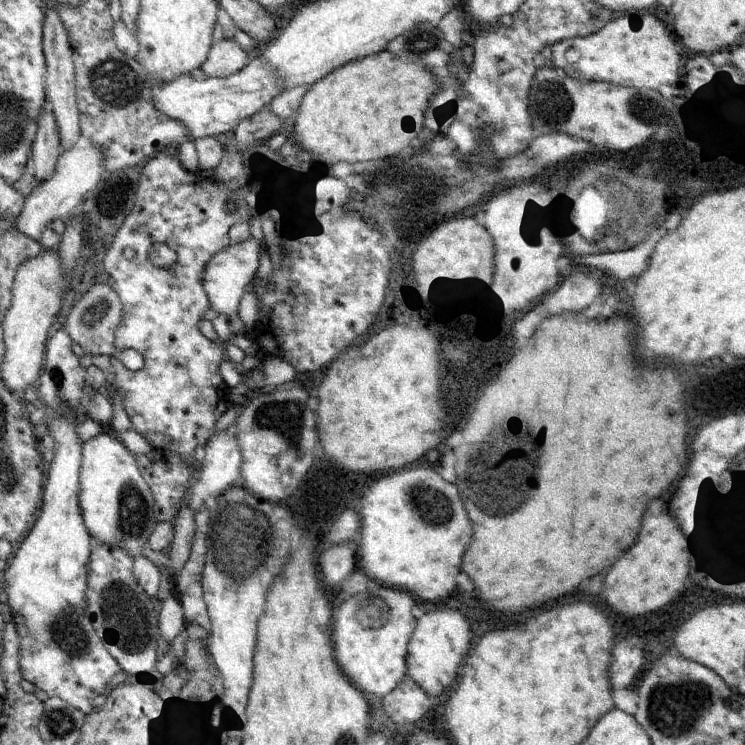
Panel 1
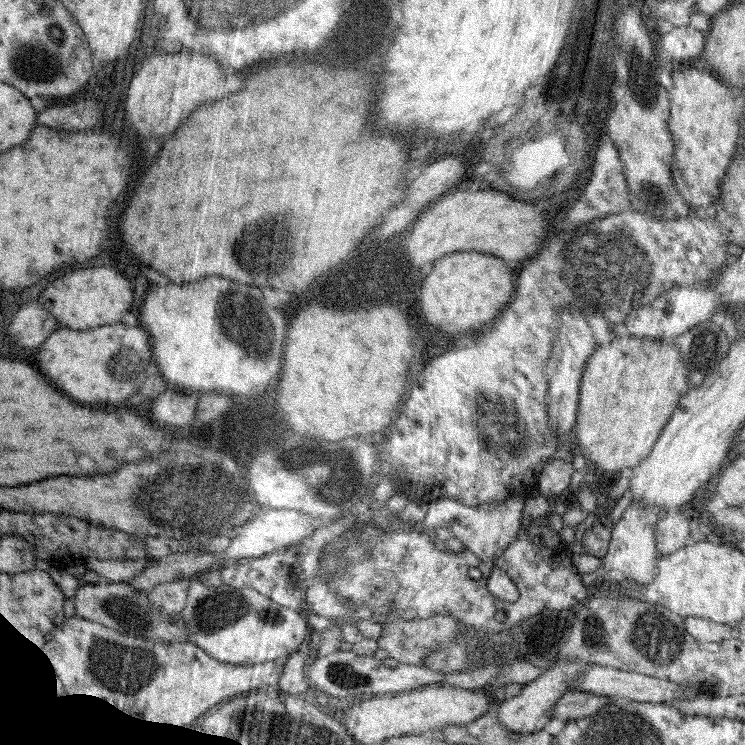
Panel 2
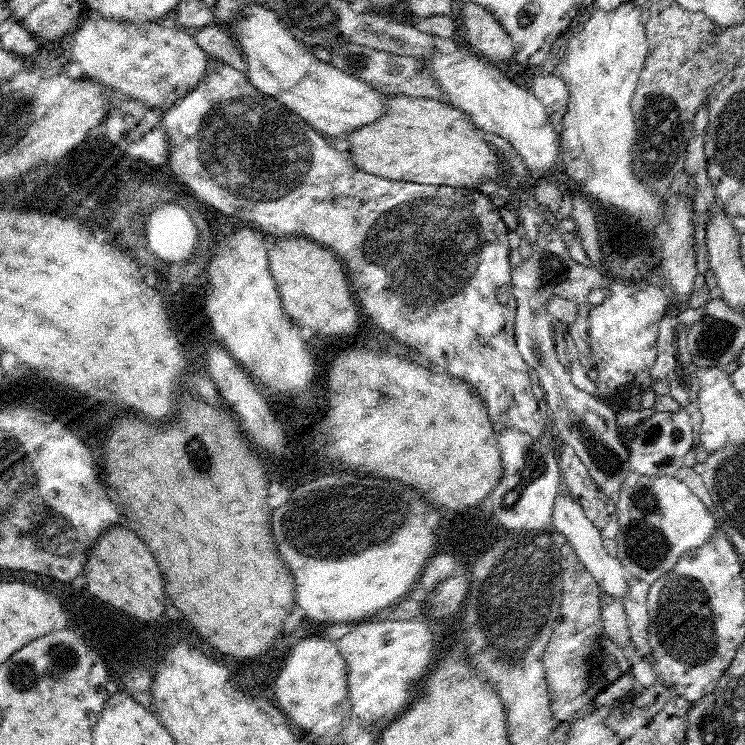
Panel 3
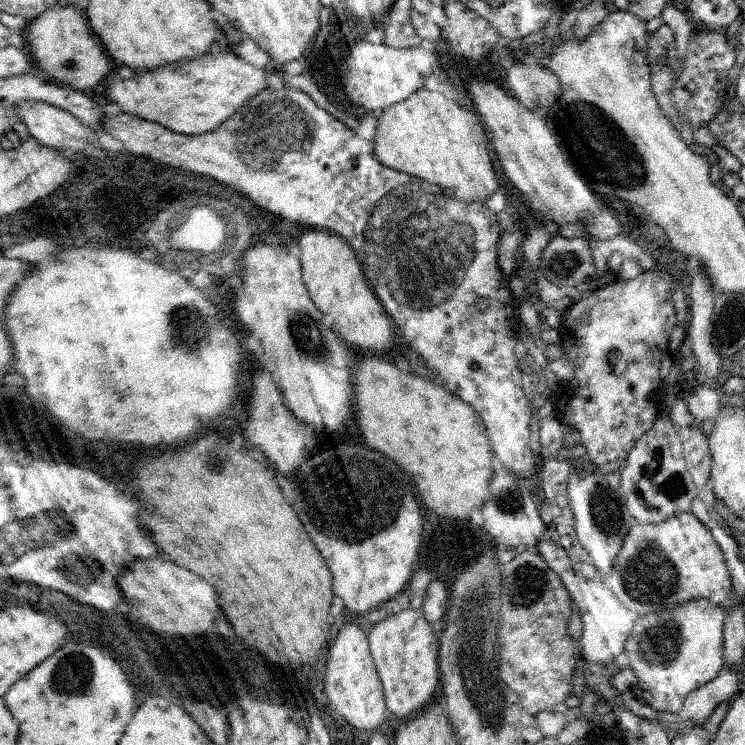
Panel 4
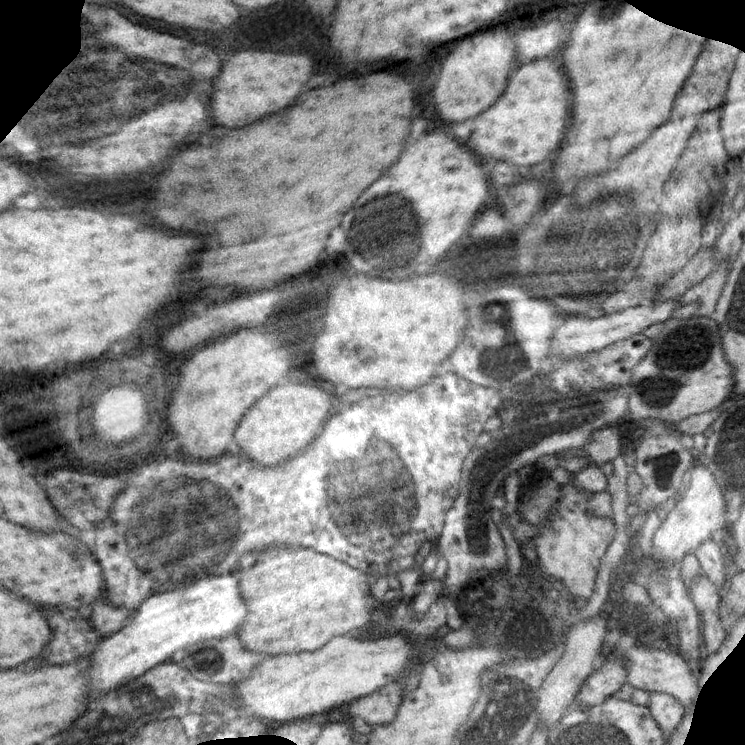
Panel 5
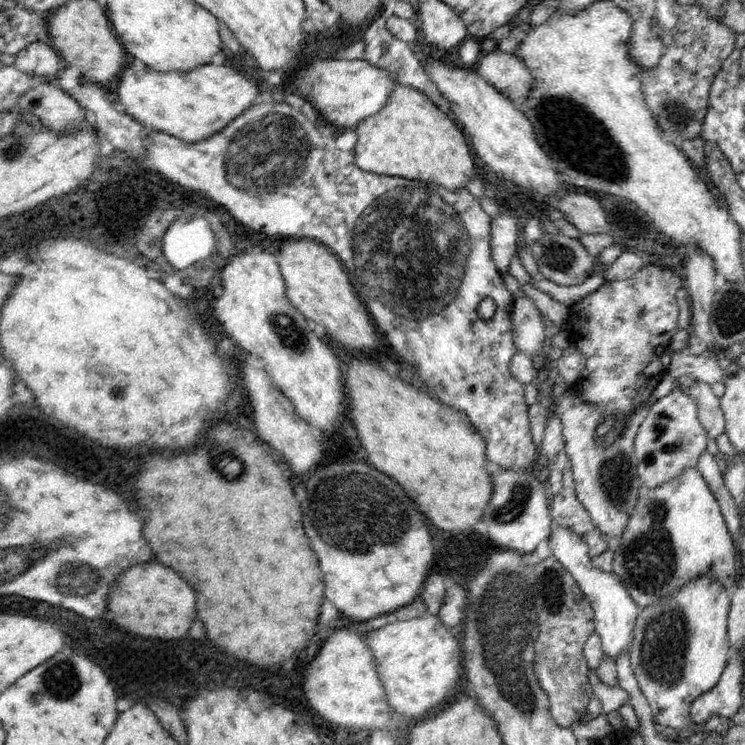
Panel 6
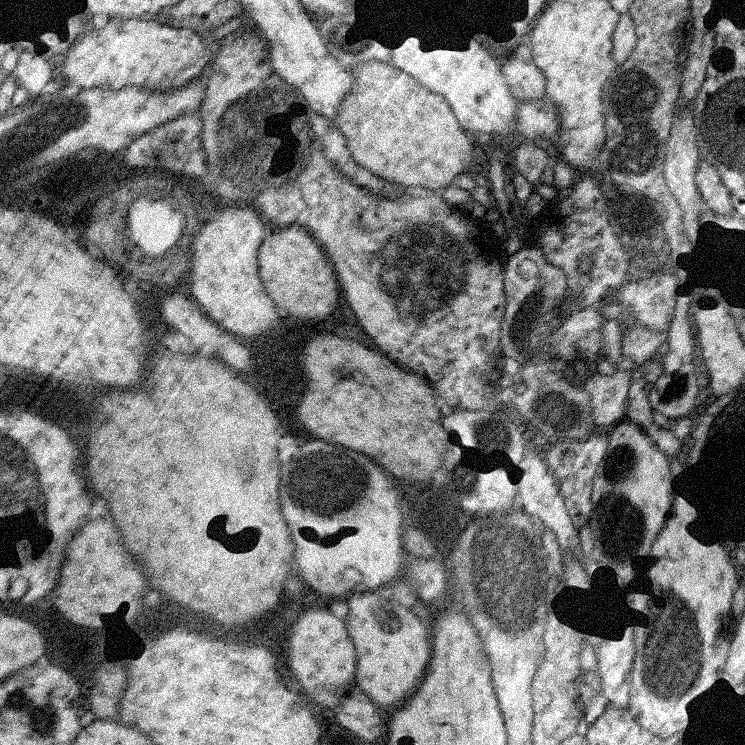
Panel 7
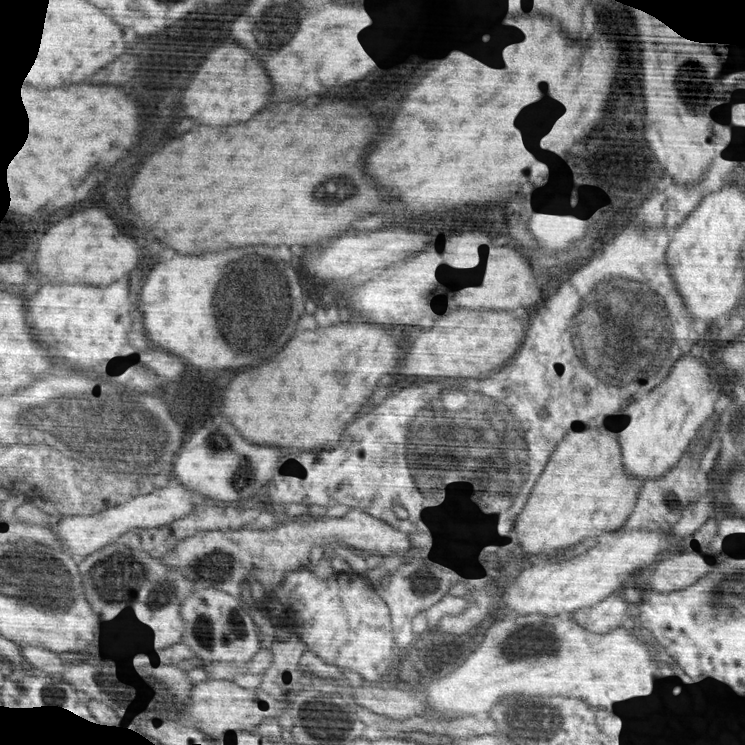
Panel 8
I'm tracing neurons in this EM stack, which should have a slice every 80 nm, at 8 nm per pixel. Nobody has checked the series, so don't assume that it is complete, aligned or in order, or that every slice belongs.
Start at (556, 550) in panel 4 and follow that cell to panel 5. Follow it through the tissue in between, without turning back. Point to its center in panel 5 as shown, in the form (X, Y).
(581, 335)

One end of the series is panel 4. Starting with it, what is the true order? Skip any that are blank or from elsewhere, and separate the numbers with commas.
4, 6, 8, 3, 5, 7, 2, 1

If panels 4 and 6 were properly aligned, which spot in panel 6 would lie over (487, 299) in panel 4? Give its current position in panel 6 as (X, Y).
(489, 301)

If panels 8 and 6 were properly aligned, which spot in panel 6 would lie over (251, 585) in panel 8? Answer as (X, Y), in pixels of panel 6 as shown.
(620, 418)

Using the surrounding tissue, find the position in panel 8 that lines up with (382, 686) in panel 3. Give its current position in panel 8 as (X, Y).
(68, 307)

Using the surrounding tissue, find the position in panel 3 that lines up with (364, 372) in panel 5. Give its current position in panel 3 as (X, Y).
(387, 367)

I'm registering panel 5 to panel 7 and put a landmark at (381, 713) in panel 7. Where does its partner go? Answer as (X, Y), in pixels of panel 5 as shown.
(544, 58)

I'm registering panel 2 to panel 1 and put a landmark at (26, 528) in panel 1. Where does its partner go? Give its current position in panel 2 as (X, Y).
(217, 709)

